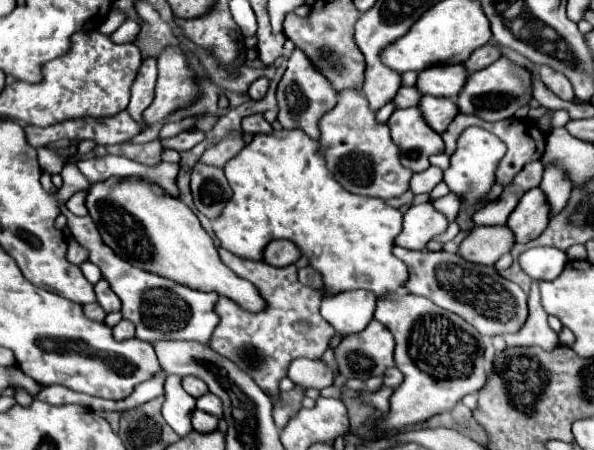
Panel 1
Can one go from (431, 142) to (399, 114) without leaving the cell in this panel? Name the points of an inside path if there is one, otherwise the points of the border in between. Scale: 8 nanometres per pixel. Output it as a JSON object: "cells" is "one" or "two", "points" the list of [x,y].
{"cells":"one","points":[[420,140]]}

